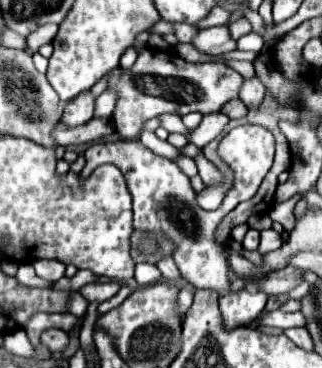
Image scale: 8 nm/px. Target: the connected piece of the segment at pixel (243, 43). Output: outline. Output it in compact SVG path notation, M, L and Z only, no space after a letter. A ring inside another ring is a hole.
M249 32L247 36L241 36L241 38L237 40L239 50L253 50L253 52L261 52L263 44L265 44L263 38L261 38L259 34L255 34L255 32Z

